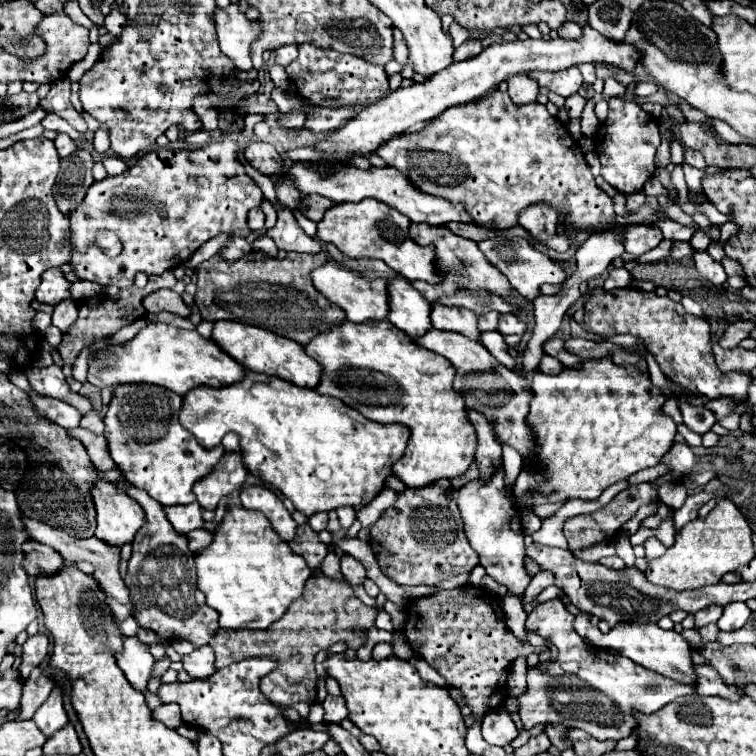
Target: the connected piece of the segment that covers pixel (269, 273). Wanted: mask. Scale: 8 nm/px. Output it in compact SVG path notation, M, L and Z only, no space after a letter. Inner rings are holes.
M249 252L233 264L213 256L195 268L195 304L203 314L203 320L235 320L251 326L261 326L307 346L319 332L325 332L331 326L341 326L345 322L345 312L341 312L339 306L315 290L311 280L311 272L325 260L325 252L289 252L285 260L269 258L263 252Z

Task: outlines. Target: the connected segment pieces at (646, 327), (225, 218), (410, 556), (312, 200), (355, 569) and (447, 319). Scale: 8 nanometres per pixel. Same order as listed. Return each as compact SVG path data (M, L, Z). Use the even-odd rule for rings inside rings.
M635 288L623 290L591 290L585 304L585 322L589 324L589 332L611 338L615 334L633 334L641 342L647 344L649 352L655 356L663 374L673 380L679 388L689 390L695 396L703 396L709 400L715 398L731 398L733 402L747 400L747 388L751 384L749 372L721 372L715 364L711 352L711 328L709 322L697 316L691 316L683 310L679 302L659 298L655 292L639 292Z
M223 138L221 142L211 142L197 150L161 148L139 158L127 172L95 182L85 196L85 204L81 204L81 208L77 208L77 212L71 216L71 264L75 266L75 272L83 280L91 280L101 286L127 288L133 284L137 272L161 276L165 270L173 270L177 264L187 262L193 252L203 246L203 242L215 238L219 232L247 237L250 234L247 214L252 208L260 206L263 192L245 170L244 152L233 138ZM99 228L109 228L121 238L123 252L117 258L105 256L95 244L95 232Z
M439 480L425 488L405 488L397 494L395 504L371 526L369 544L387 578L397 584L433 586L463 572L471 572L479 564L477 552L473 552L463 532L459 506L447 498L449 490L453 490L449 480Z
M311 194L309 198L305 198L305 212L303 214L307 218L311 218L313 222L319 222L323 218L325 210L331 208L331 206L335 206L333 200L329 200L325 196L319 196L319 194Z
M345 554L341 558L341 572L345 576L345 580L351 584L351 586L357 586L357 584L363 584L365 580L365 568L359 560L355 560L353 556Z
M433 304L433 326L437 330L463 334L471 340L479 340L481 336L477 328L477 316L467 308L449 308L443 304Z

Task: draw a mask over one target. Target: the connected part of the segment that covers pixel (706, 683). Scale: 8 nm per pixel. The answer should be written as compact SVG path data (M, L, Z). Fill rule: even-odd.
M709 664L697 666L697 676L699 682L695 692L699 696L721 696L725 700L739 700L743 696L739 688L725 684L725 680L721 680L721 676L717 676L717 670L713 670Z

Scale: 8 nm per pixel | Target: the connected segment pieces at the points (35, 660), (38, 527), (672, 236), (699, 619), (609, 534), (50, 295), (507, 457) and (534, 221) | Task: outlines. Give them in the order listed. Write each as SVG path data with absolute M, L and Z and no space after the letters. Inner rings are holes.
M35 634L35 636L27 638L27 642L23 644L23 660L21 660L21 666L19 666L23 680L29 676L29 672L35 666L39 666L45 660L47 646L49 646L49 638L45 634Z
M25 518L25 526L27 526L27 532L33 534L33 540L35 542L41 542L41 544L47 544L51 548L55 548L65 560L69 562L81 562L81 560L87 560L95 566L95 572L93 572L93 578L97 578L101 590L105 592L107 596L107 606L113 610L113 614L117 616L117 620L125 620L127 616L131 616L131 602L129 602L129 592L127 592L127 586L119 574L119 560L121 560L121 548L119 546L107 546L103 544L103 540L99 538L89 538L89 540L77 540L61 530L53 530L49 528L47 524L41 524L41 522L35 522L35 520L29 520Z
M661 220L657 226L663 230L665 240L685 240L689 242L695 232L699 232L699 226L683 226L675 220Z
M717 604L707 606L707 608L699 610L699 612L695 612L695 624L697 624L697 628L707 626L711 622L717 622L721 618L721 612L723 612L723 608L719 608Z
M643 482L643 484L637 484L633 488L629 488L629 492L621 492L619 496L616 496L605 508L597 510L590 514L581 514L574 517L570 517L565 522L565 538L569 542L569 550L575 552L575 550L583 550L587 546L593 546L593 544L599 544L599 542L609 542L613 540L621 526L625 522L629 522L635 512L643 506L643 504L649 504L657 498L657 486L649 484L649 482ZM629 494L629 496L627 496Z
M51 268L41 276L41 284L37 288L37 300L55 306L57 302L71 298L69 286L71 282L65 280L65 274L59 268Z
M498 438L496 439L502 447L503 467L505 469L505 490L513 495L513 487L515 486L515 480L517 480L519 472L521 472L523 458L519 456L519 453L514 448L507 446L507 444L501 442Z
M531 204L523 210L519 210L519 224L531 232L535 238L545 242L547 248L551 248L551 240L555 240L555 228L557 228L557 210L549 204Z

